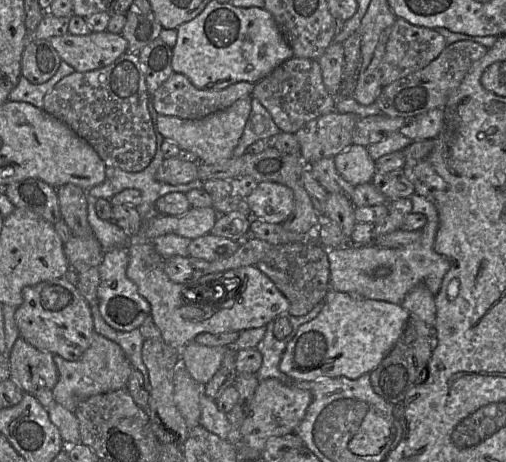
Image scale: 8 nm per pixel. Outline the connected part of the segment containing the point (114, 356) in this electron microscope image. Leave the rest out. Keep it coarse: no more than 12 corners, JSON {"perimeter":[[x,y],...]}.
{"perimeter":[[96,333],[80,359],[54,355],[57,404],[126,388],[122,348]]}

